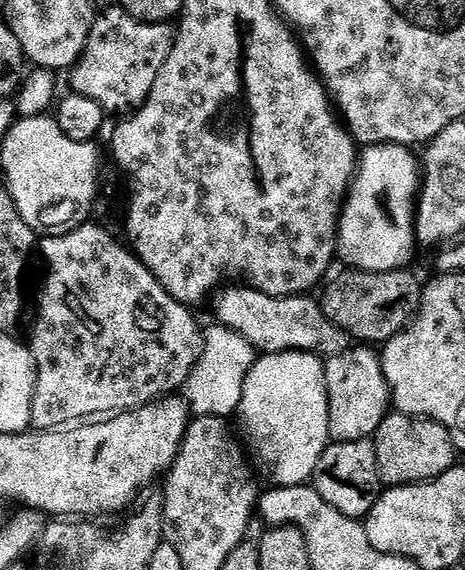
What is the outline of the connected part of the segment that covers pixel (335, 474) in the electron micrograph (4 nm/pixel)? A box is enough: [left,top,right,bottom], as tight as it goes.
[313,440,385,519]

